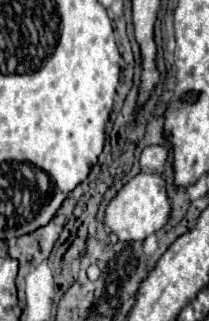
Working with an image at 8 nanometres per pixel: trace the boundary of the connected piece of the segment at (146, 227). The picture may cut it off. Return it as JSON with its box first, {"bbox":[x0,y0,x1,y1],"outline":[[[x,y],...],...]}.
{"bbox":[103,172,171,242],"outline":[[[139,172],[107,204],[103,222],[105,222],[105,226],[109,226],[109,230],[121,242],[135,242],[135,240],[145,240],[153,232],[161,230],[169,220],[169,212],[171,212],[171,204],[169,204],[169,198],[167,198],[165,180],[157,174]]]}

